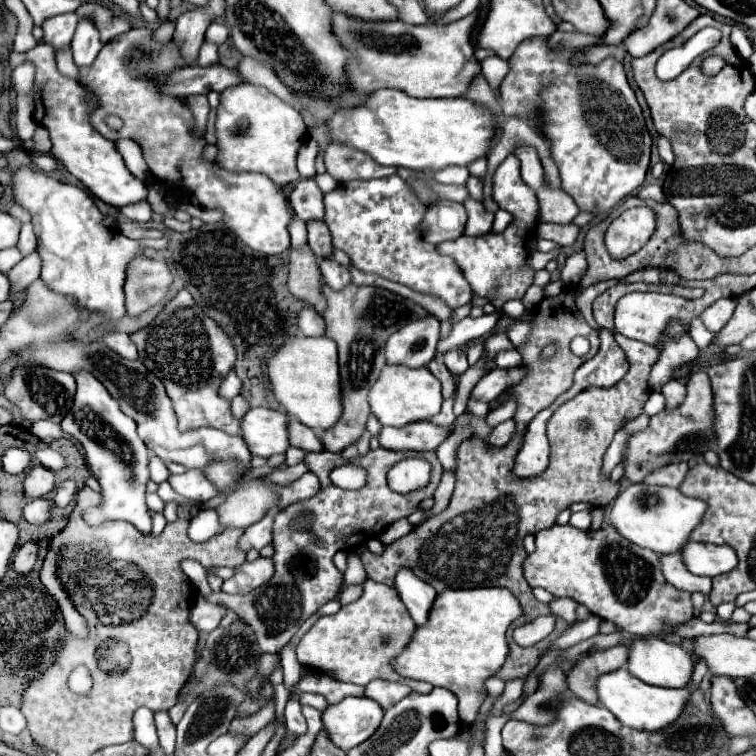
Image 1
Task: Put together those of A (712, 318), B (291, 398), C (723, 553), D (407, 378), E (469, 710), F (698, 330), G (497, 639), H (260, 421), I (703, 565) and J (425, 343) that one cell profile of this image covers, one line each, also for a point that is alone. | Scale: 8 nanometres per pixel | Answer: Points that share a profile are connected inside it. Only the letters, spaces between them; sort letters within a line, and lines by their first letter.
A
B
C I
D
E G
F
H
J

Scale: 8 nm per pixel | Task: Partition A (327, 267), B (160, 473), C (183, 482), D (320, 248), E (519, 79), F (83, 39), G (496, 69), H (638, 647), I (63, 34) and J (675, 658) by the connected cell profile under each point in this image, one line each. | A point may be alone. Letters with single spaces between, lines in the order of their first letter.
A
B
C
D
E
F
G
H J
I

